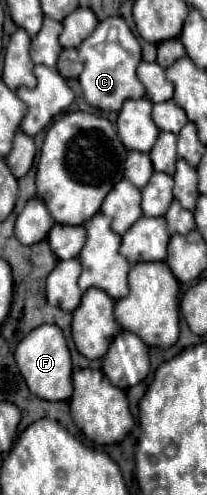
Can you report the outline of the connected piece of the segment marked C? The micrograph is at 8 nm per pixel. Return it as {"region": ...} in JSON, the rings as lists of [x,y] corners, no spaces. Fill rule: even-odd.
{"region":[[[109,17],[99,23],[95,33],[81,43],[81,63],[83,73],[79,75],[79,83],[83,89],[83,97],[87,103],[101,111],[119,111],[121,103],[125,99],[143,99],[145,87],[141,87],[141,81],[137,79],[137,65],[141,63],[141,45],[135,39],[135,35],[129,31],[127,23],[121,17]],[[109,33],[115,33],[113,37]],[[109,45],[119,47],[119,53],[107,55],[107,49],[113,49]],[[127,51],[127,55],[123,55]]]}

